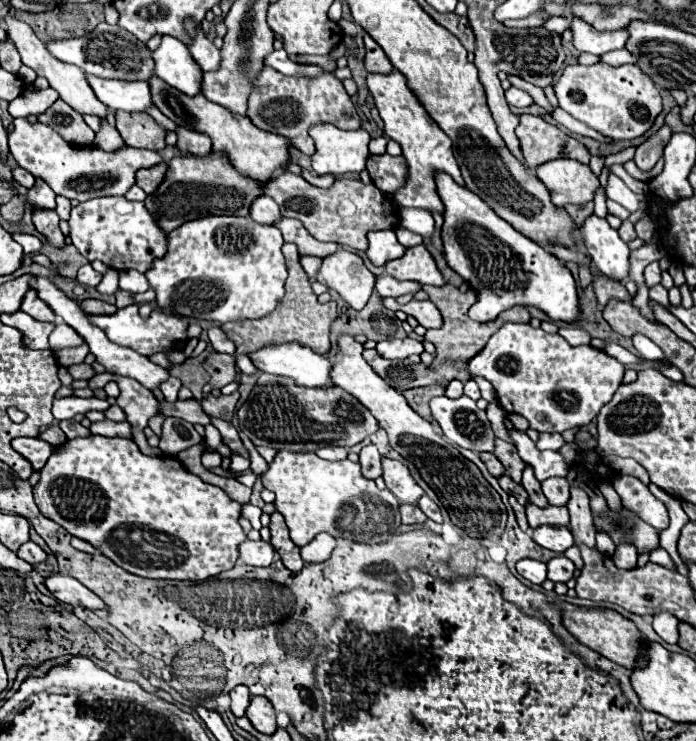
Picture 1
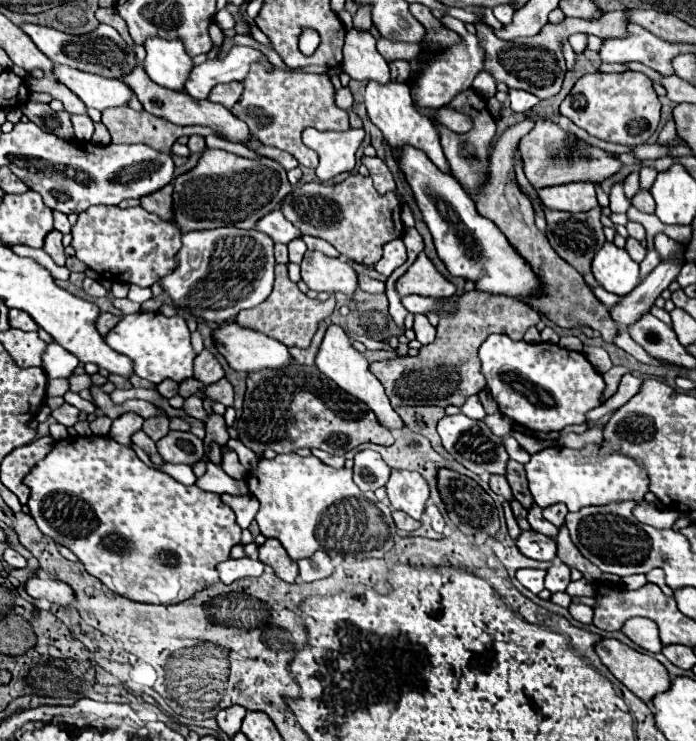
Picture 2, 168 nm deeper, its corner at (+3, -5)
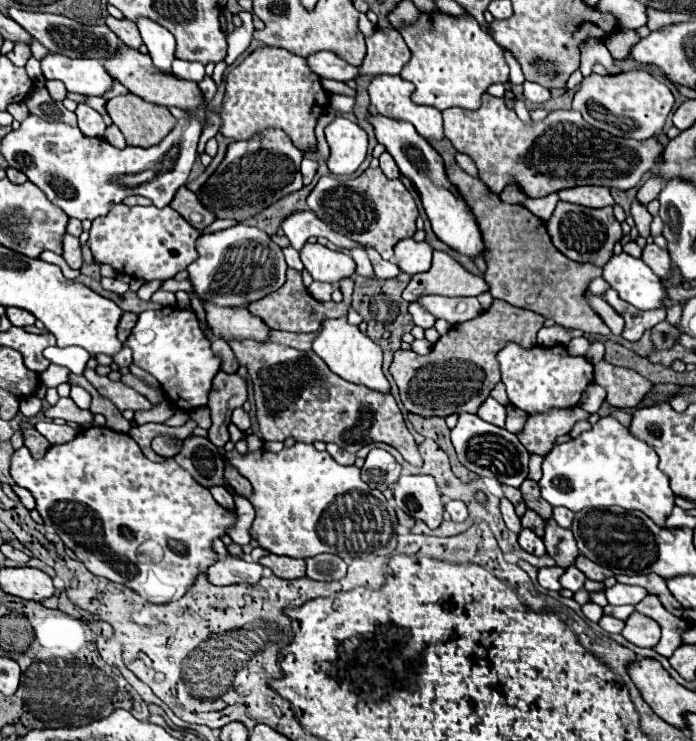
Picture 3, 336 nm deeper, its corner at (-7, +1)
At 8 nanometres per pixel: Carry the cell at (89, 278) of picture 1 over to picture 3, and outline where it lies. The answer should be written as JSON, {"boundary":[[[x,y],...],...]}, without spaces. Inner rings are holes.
{"boundary":[[[102,277],[100,283],[102,283],[104,289],[114,291],[114,293],[118,293],[118,295],[124,295],[124,293],[128,291],[128,283],[124,283],[124,281],[120,281],[120,279],[108,279],[108,277]]]}

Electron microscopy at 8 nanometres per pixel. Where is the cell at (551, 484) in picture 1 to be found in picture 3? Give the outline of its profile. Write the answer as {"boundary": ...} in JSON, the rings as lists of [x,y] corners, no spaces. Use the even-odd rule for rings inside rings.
{"boundary":[[[554,507],[554,515],[552,517],[556,519],[556,523],[560,527],[570,527],[572,519],[574,519],[574,513],[570,509],[566,509],[566,507]]]}

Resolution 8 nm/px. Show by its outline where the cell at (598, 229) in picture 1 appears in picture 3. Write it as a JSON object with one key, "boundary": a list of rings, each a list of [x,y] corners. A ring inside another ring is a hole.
{"boundary":[[[624,251],[614,253],[602,271],[602,277],[610,283],[610,287],[616,289],[624,301],[642,311],[660,307],[660,301],[666,297],[654,271],[650,271],[642,259],[636,259]]]}

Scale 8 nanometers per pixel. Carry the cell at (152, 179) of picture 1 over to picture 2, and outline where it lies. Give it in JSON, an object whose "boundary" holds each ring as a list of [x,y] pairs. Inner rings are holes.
{"boundary":[[[166,185],[160,189],[160,193],[152,193],[152,197],[142,197],[140,205],[152,213],[156,213],[160,219],[172,223],[174,221],[174,211],[172,211],[172,185]]]}

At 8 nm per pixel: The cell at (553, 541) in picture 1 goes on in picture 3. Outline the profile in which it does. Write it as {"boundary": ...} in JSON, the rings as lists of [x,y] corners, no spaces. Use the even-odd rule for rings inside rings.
{"boundary":[[[522,529],[520,535],[518,535],[518,543],[524,551],[532,553],[532,555],[546,555],[546,547],[544,547],[544,541],[542,537],[534,535],[534,531],[530,529]]]}

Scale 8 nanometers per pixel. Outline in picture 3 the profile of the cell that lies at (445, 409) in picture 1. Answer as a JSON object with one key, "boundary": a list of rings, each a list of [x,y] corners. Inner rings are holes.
{"boundary":[[[462,413],[458,417],[456,427],[452,429],[452,445],[460,463],[480,477],[496,477],[500,483],[512,487],[520,487],[528,477],[528,451],[520,439],[502,427],[482,421],[478,415]]]}

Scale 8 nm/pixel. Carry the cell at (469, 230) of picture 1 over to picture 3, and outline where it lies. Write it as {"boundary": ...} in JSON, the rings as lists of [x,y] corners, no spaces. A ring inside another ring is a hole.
{"boundary":[[[370,115],[370,123],[374,125],[378,143],[382,143],[386,147],[386,151],[394,157],[400,173],[406,175],[414,183],[416,191],[420,193],[422,207],[432,223],[436,237],[440,241],[444,241],[448,247],[452,247],[454,251],[458,251],[470,259],[484,257],[486,245],[482,243],[482,231],[478,227],[478,221],[474,219],[474,213],[470,211],[470,207],[466,207],[466,201],[462,199],[462,195],[458,195],[458,187],[454,187],[450,183],[450,179],[446,175],[446,165],[444,165],[440,153],[424,137],[418,135],[418,131],[412,127],[412,123],[388,119],[382,115]]]}

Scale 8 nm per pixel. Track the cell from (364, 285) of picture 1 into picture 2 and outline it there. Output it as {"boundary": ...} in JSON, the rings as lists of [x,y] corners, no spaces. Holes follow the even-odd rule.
{"boundary":[[[306,251],[302,263],[302,281],[308,289],[326,291],[326,293],[346,293],[348,297],[354,295],[358,289],[356,285],[356,271],[352,269],[348,259],[332,259],[318,251]]]}

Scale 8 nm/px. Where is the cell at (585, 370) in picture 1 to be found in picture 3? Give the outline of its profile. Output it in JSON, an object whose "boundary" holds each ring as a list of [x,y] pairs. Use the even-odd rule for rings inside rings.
{"boundary":[[[510,341],[496,355],[502,371],[502,383],[512,405],[526,413],[542,413],[550,409],[570,409],[580,403],[582,393],[590,383],[594,383],[594,365],[586,357],[574,357],[564,345],[554,347],[518,347]]]}

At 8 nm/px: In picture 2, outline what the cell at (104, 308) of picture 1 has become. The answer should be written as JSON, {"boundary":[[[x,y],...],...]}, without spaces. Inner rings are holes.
{"boundary":[[[102,313],[102,315],[98,317],[96,327],[98,327],[100,335],[108,335],[110,329],[114,329],[114,327],[118,325],[118,321],[120,321],[120,317],[116,317],[116,315],[112,315],[112,313]]]}

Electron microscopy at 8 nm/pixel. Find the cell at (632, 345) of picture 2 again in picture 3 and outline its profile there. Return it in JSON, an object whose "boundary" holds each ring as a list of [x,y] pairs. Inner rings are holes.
{"boundary":[[[588,293],[588,297],[590,297],[588,303],[590,303],[594,309],[598,309],[598,313],[600,313],[602,319],[604,319],[604,323],[610,327],[610,331],[612,331],[614,335],[622,335],[622,331],[624,331],[624,319],[622,319],[622,315],[618,315],[618,313],[614,311],[614,307],[608,305],[602,297],[596,297],[596,295],[592,295],[592,293]]]}

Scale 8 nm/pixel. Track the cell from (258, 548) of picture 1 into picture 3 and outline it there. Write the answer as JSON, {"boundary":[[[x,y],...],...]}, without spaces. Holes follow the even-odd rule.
{"boundary":[[[228,557],[216,561],[208,567],[208,579],[214,585],[234,585],[234,583],[258,583],[264,567],[254,561],[244,561],[240,557]]]}

